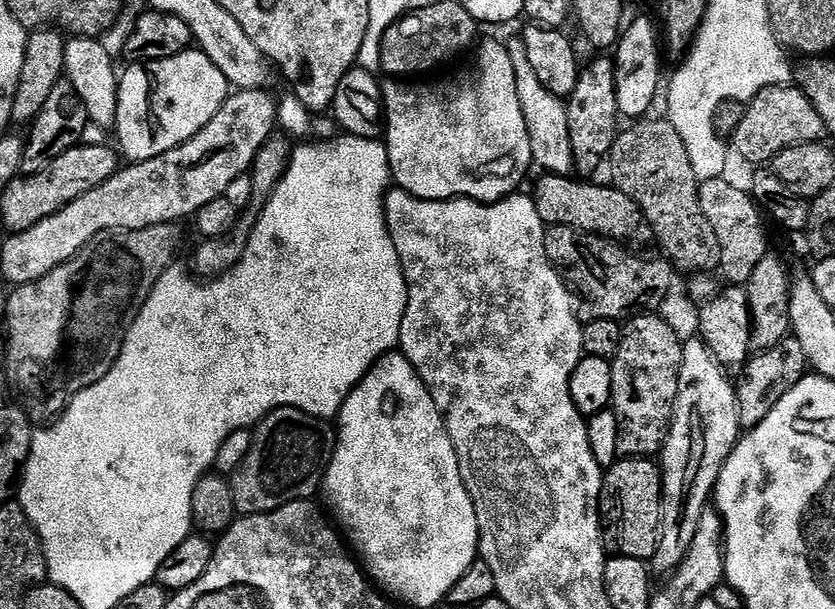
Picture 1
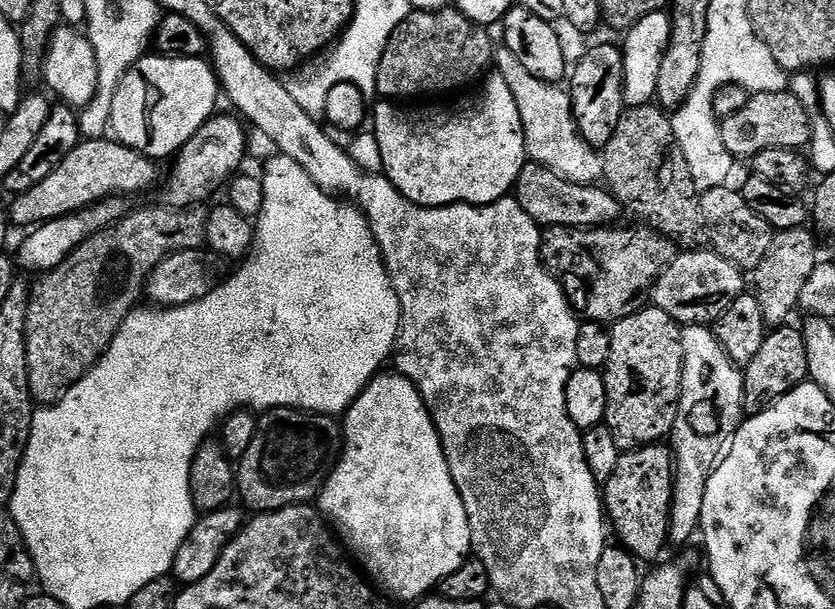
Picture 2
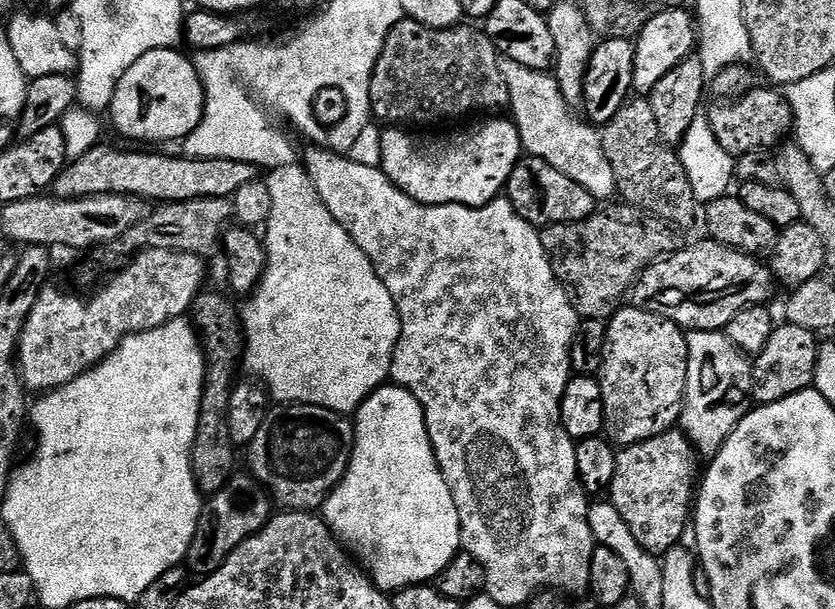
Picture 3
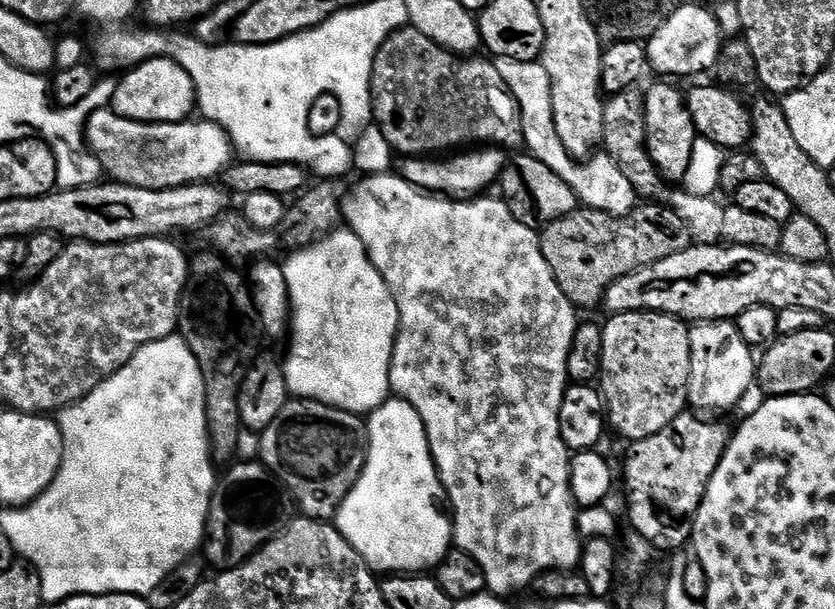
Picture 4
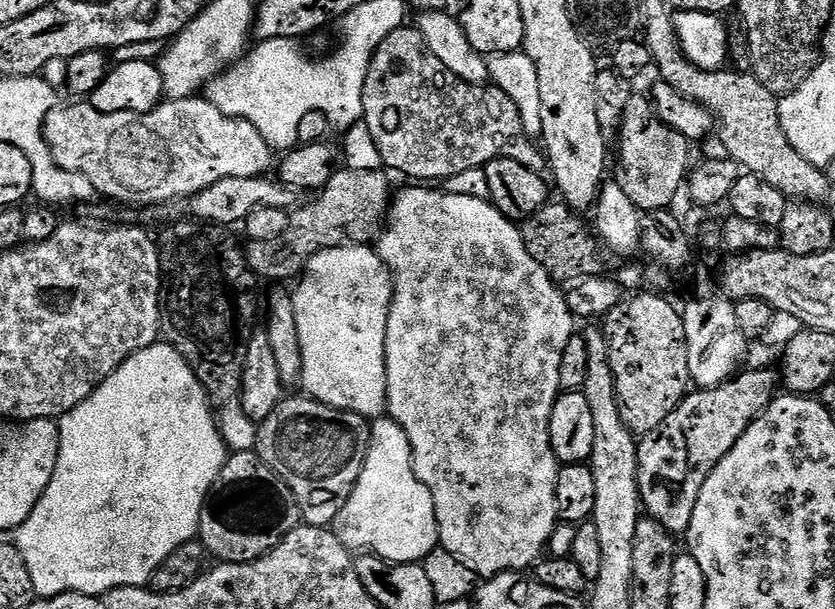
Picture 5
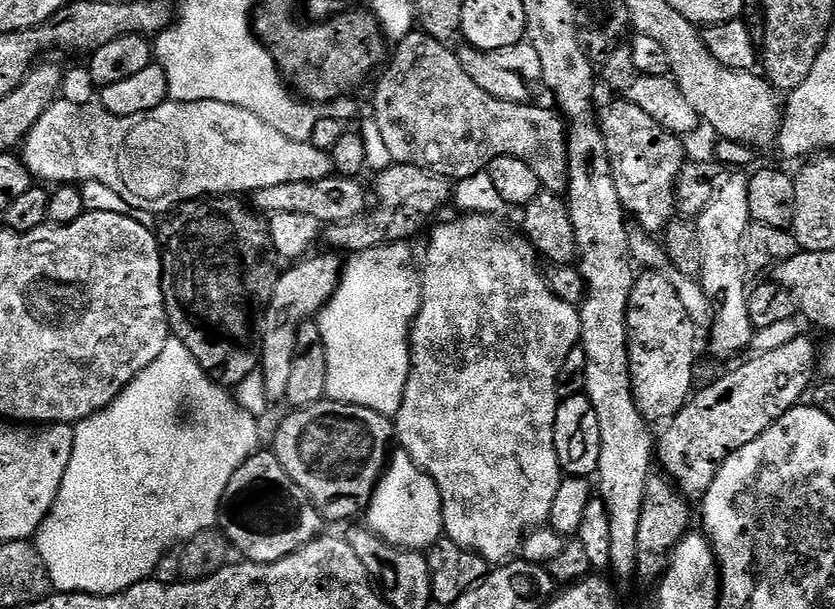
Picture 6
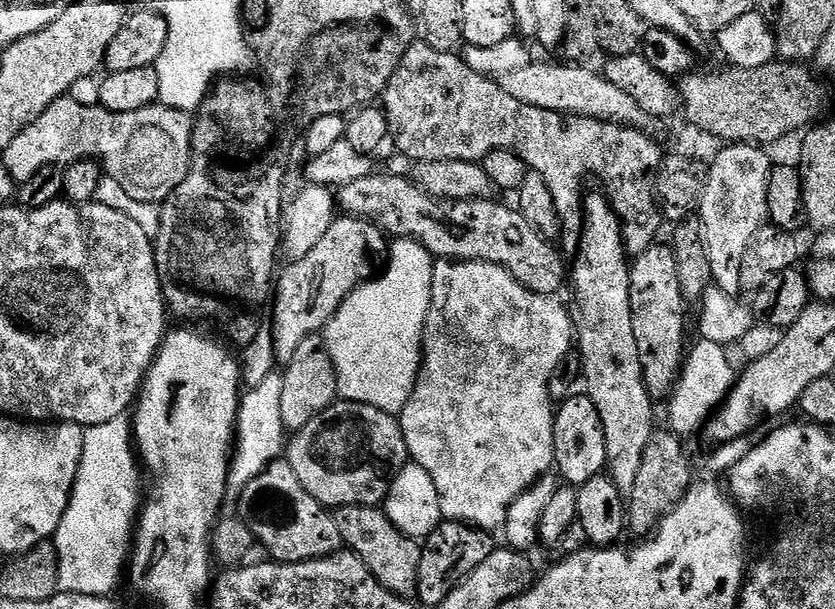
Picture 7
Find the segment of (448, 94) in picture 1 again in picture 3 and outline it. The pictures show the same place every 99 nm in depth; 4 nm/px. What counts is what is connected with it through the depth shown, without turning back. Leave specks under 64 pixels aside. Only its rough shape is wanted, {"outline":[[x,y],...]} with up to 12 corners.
{"outline":[[511,119],[457,148],[388,126],[379,167],[423,204],[481,208],[522,158]]}

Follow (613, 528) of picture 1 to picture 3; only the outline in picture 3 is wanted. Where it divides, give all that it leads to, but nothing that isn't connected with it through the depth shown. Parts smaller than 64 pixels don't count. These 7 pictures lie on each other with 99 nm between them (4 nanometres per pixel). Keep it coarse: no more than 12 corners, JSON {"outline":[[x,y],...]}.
{"outline":[[682,430],[616,453],[610,501],[650,555],[689,531],[696,448]]}

